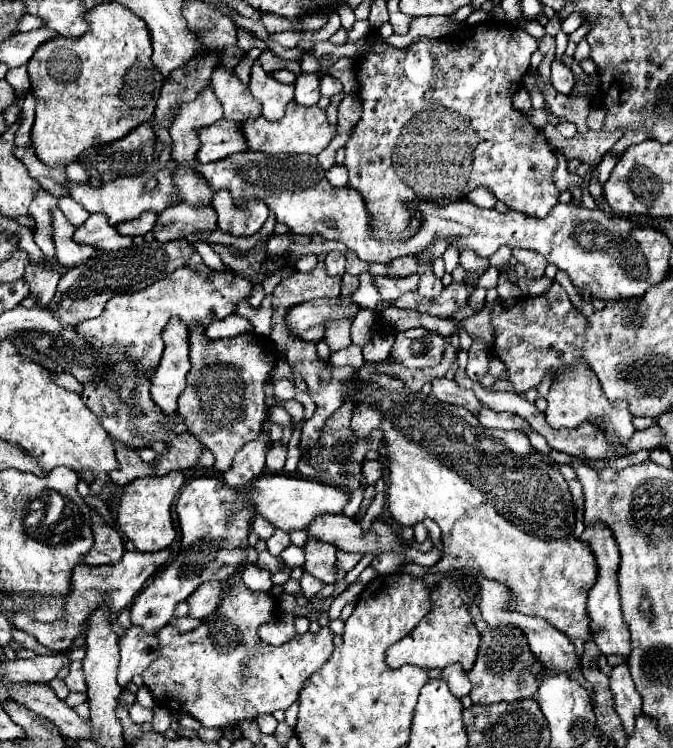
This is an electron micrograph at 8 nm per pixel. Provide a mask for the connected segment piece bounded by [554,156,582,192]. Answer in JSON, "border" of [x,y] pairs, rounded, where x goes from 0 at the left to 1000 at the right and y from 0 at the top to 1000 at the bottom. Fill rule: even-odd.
{"border":[[[829,209],[829,222],[826,222],[826,227],[823,227],[823,249],[832,254],[832,257],[838,257],[844,249],[850,249],[850,246],[865,246],[865,238],[862,235],[856,235],[856,233],[847,233],[844,227],[841,227],[841,211],[838,209]]]}

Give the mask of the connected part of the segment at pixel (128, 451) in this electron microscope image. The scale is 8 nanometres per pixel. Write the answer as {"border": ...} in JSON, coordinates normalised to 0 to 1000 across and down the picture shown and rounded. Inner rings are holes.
{"border":[[[172,588],[169,591],[169,599],[172,599],[172,610],[175,610],[175,618],[178,618],[178,628],[175,631],[166,631],[163,639],[175,647],[175,650],[184,650],[184,647],[193,647],[196,642],[202,639],[214,639],[214,636],[229,636],[235,620],[232,618],[214,618],[196,599],[181,599],[181,594],[175,594]]]}

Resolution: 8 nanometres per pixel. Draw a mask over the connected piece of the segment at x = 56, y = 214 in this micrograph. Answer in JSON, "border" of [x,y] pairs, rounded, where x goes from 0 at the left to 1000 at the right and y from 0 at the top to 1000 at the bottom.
{"border":[[[89,278],[77,281],[77,310],[80,310],[77,321],[83,332],[83,350],[89,350],[98,358],[122,353],[140,337],[137,329],[110,324],[107,316],[113,310],[113,302],[101,297],[101,291],[89,283]]]}

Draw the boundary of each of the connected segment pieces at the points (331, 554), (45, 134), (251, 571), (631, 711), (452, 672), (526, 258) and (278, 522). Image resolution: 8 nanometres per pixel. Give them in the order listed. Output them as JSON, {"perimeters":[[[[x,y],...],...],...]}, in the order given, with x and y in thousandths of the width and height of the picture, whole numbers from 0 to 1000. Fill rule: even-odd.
{"perimeters":[[[[458,722],[455,727],[455,754],[449,757],[452,765],[464,767],[467,773],[478,778],[499,778],[499,738],[502,733],[487,725],[473,725],[473,722]]],[[[149,5],[128,27],[134,27],[134,43],[128,43],[128,48],[101,56],[92,48],[74,53],[74,59],[62,59],[42,83],[48,126],[56,136],[48,195],[53,209],[71,222],[101,222],[113,217],[128,198],[184,184],[193,174],[226,160],[244,112],[241,99],[226,91],[223,75],[229,67],[220,35],[199,16],[178,5]]],[[[368,757],[360,762],[360,775],[363,781],[377,789],[377,791],[392,791],[404,786],[404,770],[398,762],[386,759],[386,757]]],[[[930,885],[915,888],[903,906],[906,906],[906,922],[909,922],[909,930],[912,930],[915,955],[924,963],[927,979],[933,979],[933,976],[942,973],[942,963],[951,952],[951,928],[942,917],[942,909],[936,904]]],[[[684,888],[663,890],[663,893],[657,896],[657,909],[666,914],[669,925],[672,925],[675,930],[681,930],[681,933],[692,930],[692,928],[698,925],[698,920],[701,920],[701,914],[698,914],[698,909],[695,909],[695,904],[692,904],[692,898],[686,896]]],[[[761,334],[761,342],[782,356],[782,372],[802,372],[808,369],[808,358],[811,358],[811,348],[805,348],[805,342],[799,342],[799,337],[788,337],[788,334]]],[[[389,634],[374,644],[368,668],[377,676],[377,684],[395,693],[407,706],[434,711],[434,709],[452,709],[467,690],[505,687],[517,671],[517,660],[508,658],[505,652],[467,644],[467,642],[449,642],[449,639],[419,636],[419,634]]]]}

